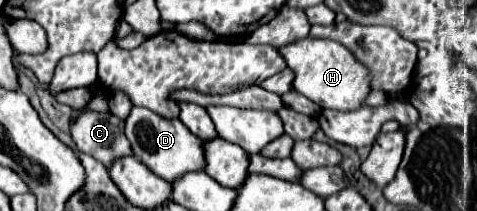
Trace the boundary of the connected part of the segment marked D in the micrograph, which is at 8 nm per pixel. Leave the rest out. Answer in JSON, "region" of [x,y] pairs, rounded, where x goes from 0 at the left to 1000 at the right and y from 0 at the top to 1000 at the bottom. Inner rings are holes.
{"region":[[[279,507],[262,564],[262,640],[275,668],[279,735],[296,754],[325,829],[354,867],[384,820],[430,801],[421,659],[409,649],[375,564],[346,564],[308,507]]]}

